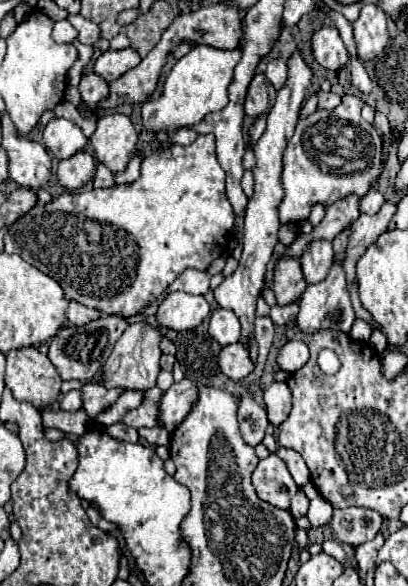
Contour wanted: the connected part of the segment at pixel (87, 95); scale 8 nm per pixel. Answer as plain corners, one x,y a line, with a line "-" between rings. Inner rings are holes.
83,72
77,88
81,92
81,102
89,112
95,110
95,106
109,94
109,84
95,72

